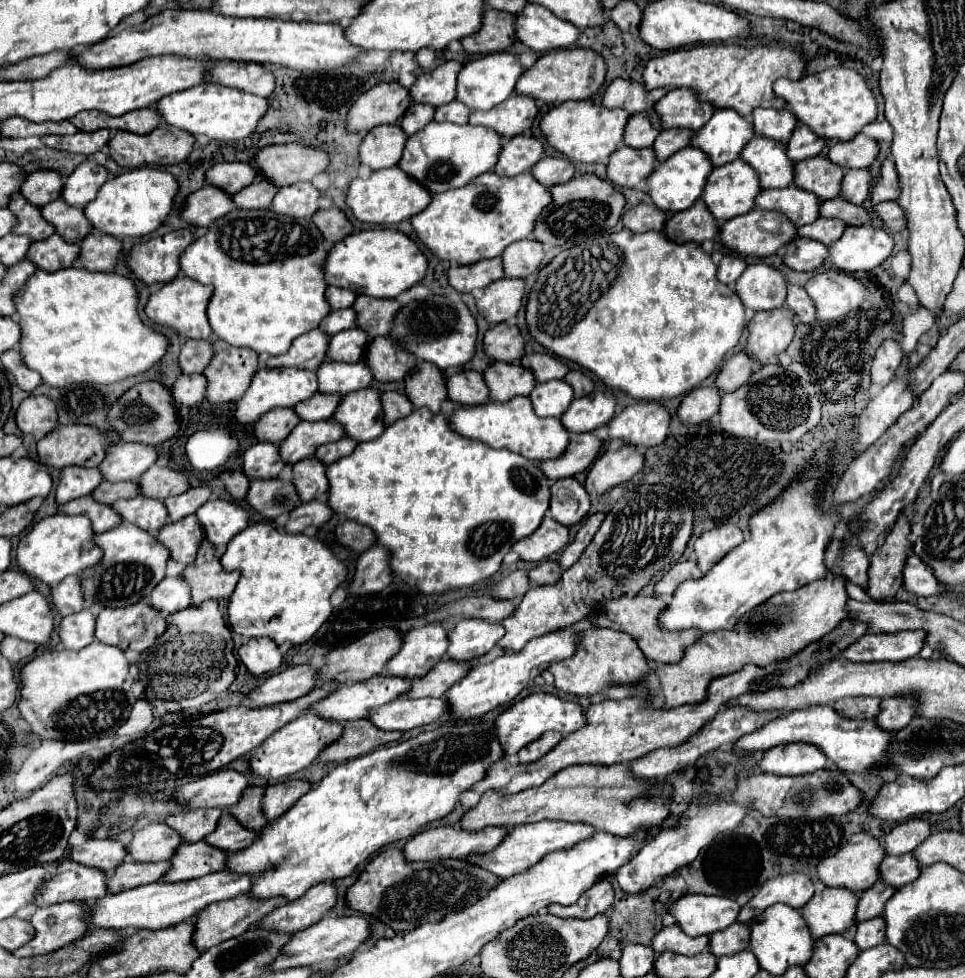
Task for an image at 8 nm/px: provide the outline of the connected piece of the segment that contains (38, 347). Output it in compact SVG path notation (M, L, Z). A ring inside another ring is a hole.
M64 268L58 272L36 270L28 282L14 292L16 322L20 324L20 354L22 362L40 374L42 384L62 388L68 384L112 384L128 376L136 376L154 366L166 352L168 340L144 326L138 312L138 294L130 278L118 274L88 272L82 268Z

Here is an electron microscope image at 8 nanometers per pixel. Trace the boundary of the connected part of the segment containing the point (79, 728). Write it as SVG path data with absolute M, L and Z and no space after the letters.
M92 642L78 652L44 652L22 666L20 680L20 714L42 740L76 742L114 736L136 702L124 652L102 642Z

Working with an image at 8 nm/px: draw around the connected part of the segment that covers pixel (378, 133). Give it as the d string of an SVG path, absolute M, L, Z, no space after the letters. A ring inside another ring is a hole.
M398 124L372 128L360 144L360 164L370 166L372 170L392 168L402 156L406 138L408 136L400 130Z

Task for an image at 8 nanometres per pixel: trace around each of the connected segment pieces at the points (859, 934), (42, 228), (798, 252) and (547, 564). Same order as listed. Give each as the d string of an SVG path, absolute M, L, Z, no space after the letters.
M878 916L874 920L866 920L866 922L860 922L856 926L856 936L854 936L854 944L860 948L860 950L868 950L868 948L874 948L878 944L884 942L884 930L886 930L886 924L884 924L884 918Z
M14 194L14 198L10 198L8 208L12 210L12 214L16 214L18 219L18 224L14 226L12 234L24 234L32 240L42 240L44 236L48 238L54 234L52 224L46 224L42 214L38 212L40 208L28 204L22 194Z
M794 236L784 248L782 248L782 262L784 266L796 270L796 272L812 272L820 268L820 264L826 260L828 250L824 244L816 240L806 240L800 236Z
M544 560L538 566L534 566L532 570L528 570L528 574L530 574L530 584L532 586L554 584L562 576L562 568L558 566L556 560Z

